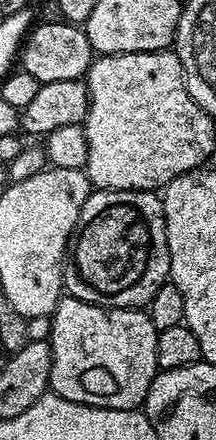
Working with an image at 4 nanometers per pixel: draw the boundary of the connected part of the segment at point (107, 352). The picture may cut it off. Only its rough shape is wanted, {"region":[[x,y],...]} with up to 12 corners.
{"region":[[64,297],[51,386],[134,411],[159,371],[146,310]]}

